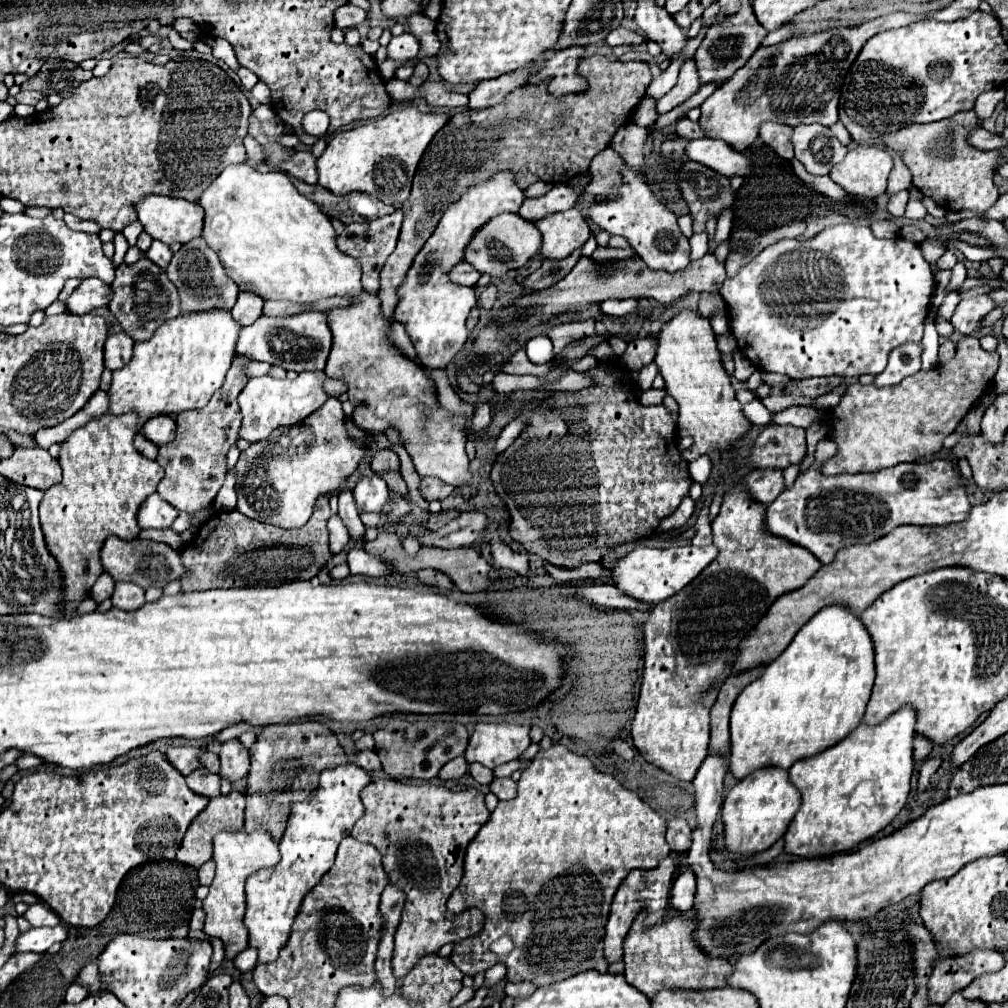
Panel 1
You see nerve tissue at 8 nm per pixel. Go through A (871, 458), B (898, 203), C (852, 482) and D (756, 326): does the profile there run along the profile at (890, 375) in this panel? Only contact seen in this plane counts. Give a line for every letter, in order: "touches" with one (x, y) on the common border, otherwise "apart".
A: touches (899, 383)
B: apart
C: apart
D: touches (891, 351)

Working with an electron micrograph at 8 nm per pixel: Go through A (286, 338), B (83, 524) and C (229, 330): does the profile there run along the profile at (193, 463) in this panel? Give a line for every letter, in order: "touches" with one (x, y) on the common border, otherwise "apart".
A: touches (244, 356)
B: touches (163, 476)
C: touches (213, 393)

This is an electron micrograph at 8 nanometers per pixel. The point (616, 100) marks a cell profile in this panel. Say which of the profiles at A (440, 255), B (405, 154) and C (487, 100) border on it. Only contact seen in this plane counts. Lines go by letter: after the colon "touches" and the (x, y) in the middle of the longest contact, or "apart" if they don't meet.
A: touches (438, 222)
B: touches (420, 160)
C: touches (498, 102)

